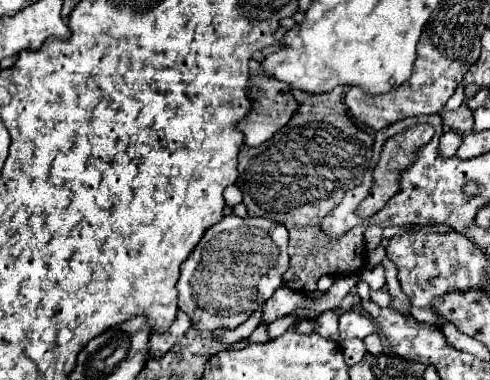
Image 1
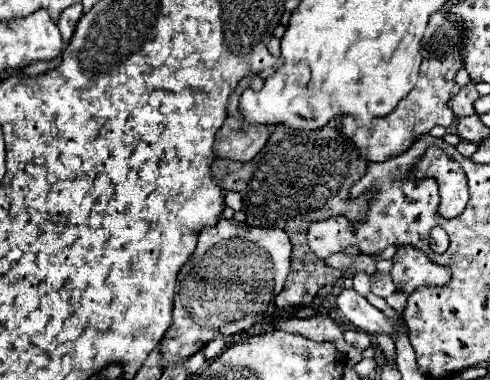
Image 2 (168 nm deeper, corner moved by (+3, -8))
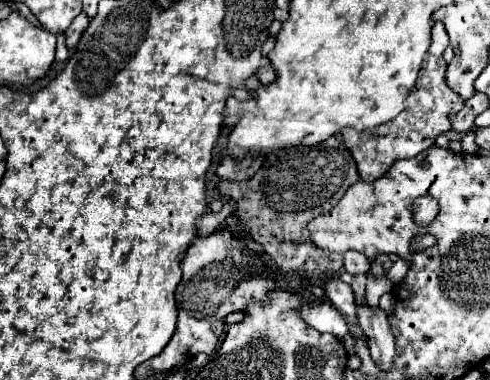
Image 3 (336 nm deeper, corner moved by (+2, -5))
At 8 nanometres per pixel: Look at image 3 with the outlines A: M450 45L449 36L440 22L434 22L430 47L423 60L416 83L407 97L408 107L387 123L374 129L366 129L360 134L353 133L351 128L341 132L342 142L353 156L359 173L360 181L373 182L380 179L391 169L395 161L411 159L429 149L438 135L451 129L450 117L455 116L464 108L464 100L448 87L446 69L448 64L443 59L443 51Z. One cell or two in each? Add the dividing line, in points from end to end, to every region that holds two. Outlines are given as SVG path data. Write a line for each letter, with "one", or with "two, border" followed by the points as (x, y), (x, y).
A: one

